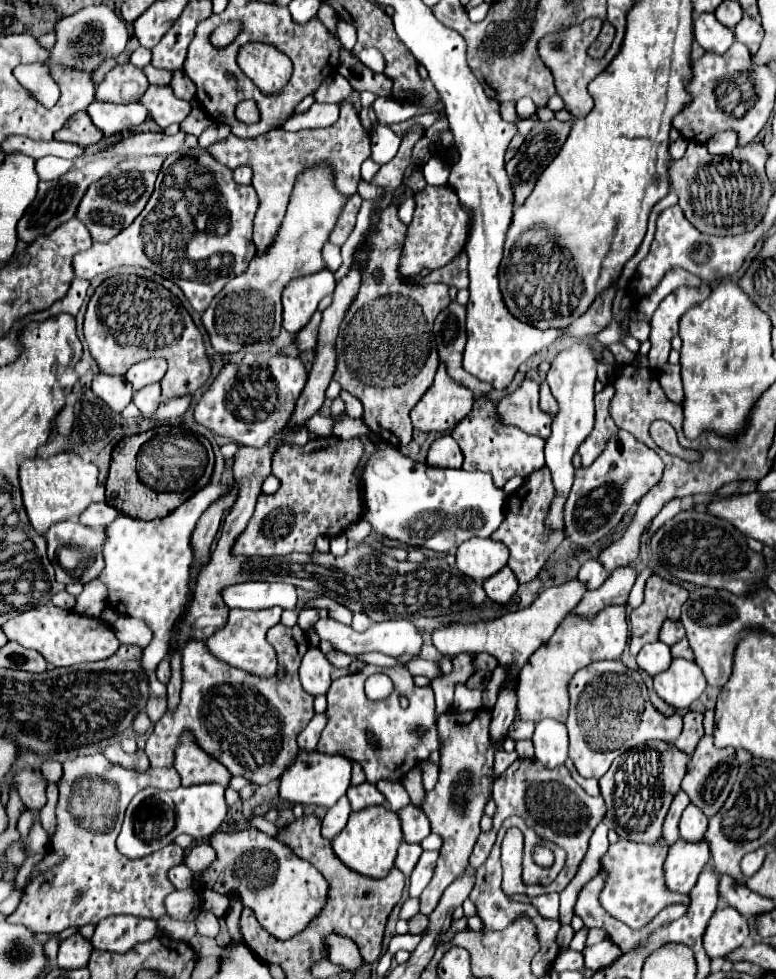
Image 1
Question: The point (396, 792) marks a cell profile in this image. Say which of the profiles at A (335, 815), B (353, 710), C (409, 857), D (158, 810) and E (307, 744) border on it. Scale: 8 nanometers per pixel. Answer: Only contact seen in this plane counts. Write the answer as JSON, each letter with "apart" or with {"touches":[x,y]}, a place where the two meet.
{"A":"apart","B":{"touches":[388,780]},"C":"apart","D":"apart","E":"apart"}

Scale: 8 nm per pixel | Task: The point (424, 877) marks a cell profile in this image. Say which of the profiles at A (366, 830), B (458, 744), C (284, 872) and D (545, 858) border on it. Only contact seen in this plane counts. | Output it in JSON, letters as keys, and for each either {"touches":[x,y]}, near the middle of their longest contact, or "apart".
{"A":"apart","B":{"touches":[432,875]},"C":"apart","D":"apart"}

